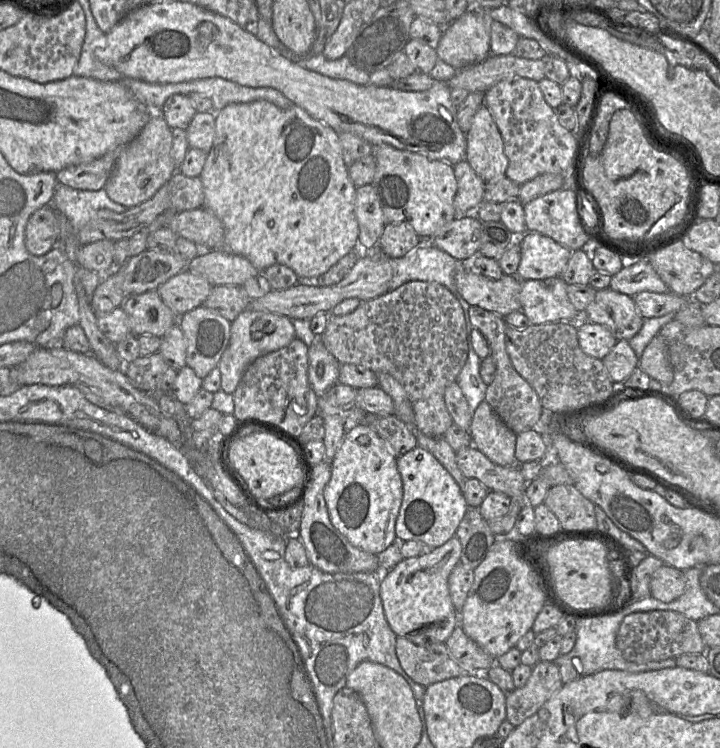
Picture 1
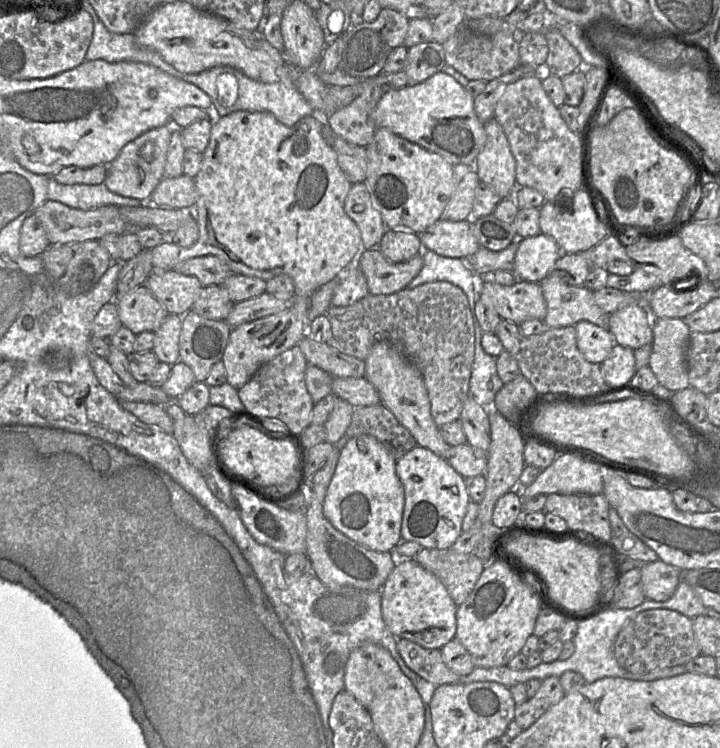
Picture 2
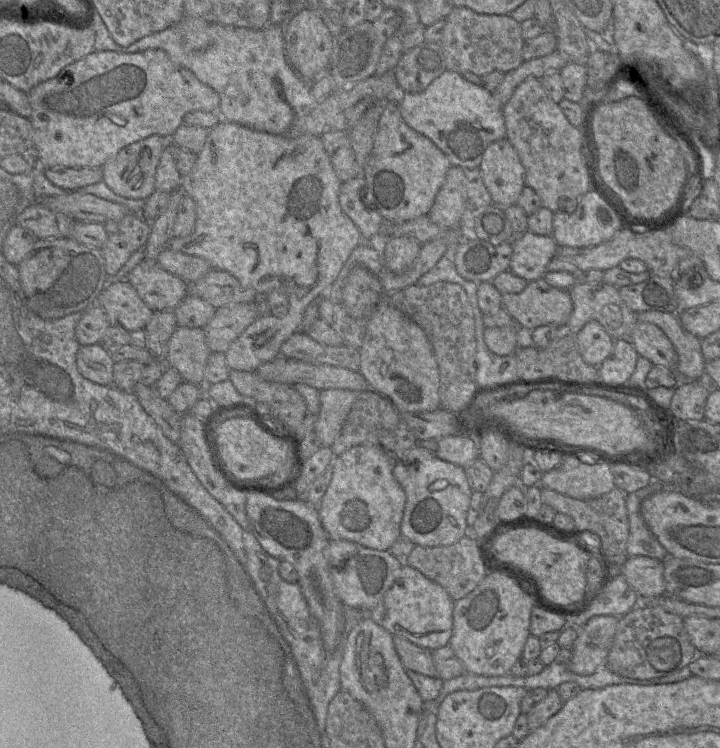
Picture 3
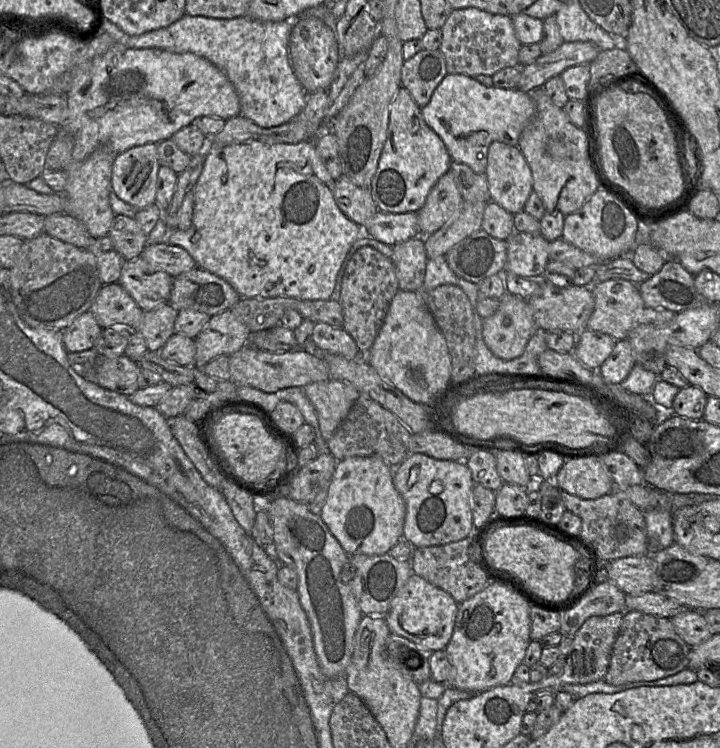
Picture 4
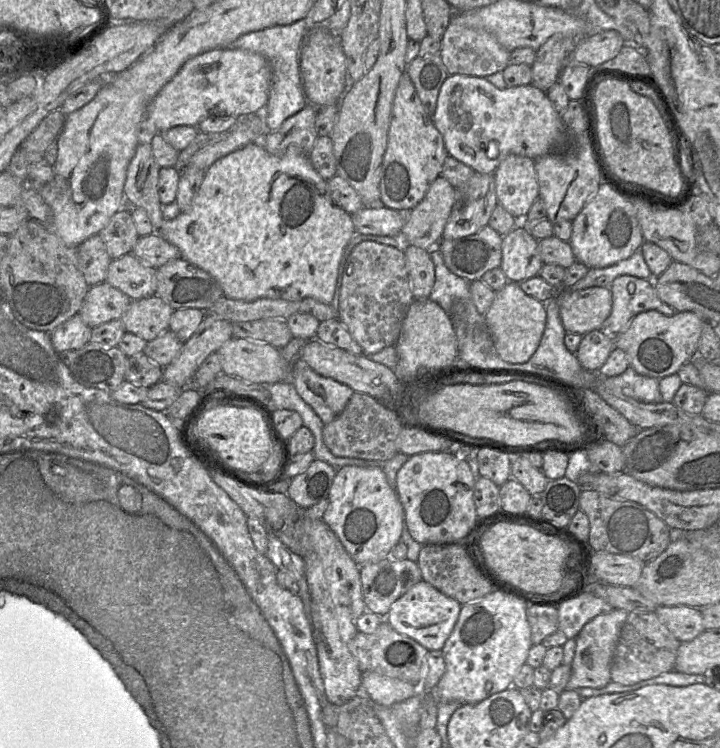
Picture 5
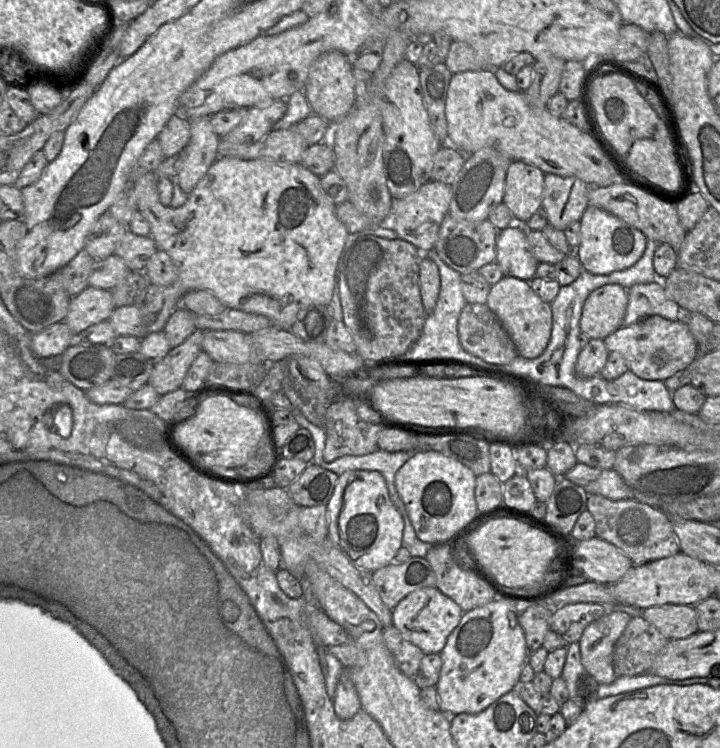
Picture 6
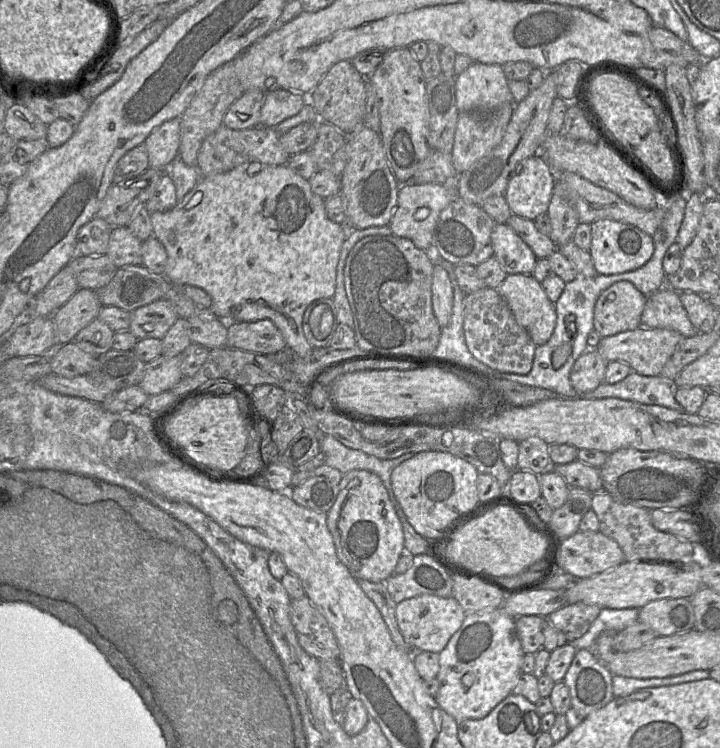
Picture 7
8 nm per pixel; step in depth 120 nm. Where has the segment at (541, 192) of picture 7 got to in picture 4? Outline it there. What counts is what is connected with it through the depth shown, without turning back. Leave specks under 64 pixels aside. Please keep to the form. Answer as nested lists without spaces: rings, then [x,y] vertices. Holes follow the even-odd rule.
[[[494,141],[489,145],[485,170],[491,201],[511,214],[524,211],[533,191],[531,169],[517,146]]]

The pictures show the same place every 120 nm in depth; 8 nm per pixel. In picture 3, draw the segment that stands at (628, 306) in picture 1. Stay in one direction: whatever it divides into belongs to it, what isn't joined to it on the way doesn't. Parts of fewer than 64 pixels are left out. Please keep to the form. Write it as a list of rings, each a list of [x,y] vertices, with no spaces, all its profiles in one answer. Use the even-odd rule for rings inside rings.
[[[637,323],[630,332],[630,343],[639,356],[645,357],[653,365],[676,371],[678,354],[666,334],[656,325]]]

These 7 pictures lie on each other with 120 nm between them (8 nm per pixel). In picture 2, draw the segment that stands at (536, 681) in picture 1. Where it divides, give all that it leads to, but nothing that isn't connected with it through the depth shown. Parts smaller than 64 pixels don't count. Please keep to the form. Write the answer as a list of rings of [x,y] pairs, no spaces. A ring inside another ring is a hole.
[[[546,677],[541,680],[539,690],[532,698],[527,699],[520,705],[516,705],[514,721],[522,730],[526,730],[550,707],[557,704],[565,694],[566,692],[561,685],[560,677]]]

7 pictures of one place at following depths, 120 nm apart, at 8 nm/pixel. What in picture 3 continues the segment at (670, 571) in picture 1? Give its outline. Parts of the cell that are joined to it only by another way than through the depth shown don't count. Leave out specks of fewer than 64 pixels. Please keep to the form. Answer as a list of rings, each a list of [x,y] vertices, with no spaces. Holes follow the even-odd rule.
[[[629,556],[622,575],[641,600],[656,599],[665,594],[664,564],[647,556]]]

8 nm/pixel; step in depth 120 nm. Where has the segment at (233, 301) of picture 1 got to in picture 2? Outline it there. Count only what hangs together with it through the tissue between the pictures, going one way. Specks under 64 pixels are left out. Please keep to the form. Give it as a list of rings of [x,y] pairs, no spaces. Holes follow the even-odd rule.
[[[212,285],[202,288],[190,311],[210,320],[225,321],[234,304],[225,288]]]

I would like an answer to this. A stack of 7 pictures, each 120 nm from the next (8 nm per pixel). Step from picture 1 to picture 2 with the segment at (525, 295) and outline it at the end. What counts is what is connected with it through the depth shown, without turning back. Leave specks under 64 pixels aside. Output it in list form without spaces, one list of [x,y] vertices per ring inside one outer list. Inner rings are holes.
[[[548,275],[539,284],[547,306],[543,319],[547,328],[574,326],[585,320],[608,329],[610,314],[595,304],[590,289],[568,285],[556,275]]]

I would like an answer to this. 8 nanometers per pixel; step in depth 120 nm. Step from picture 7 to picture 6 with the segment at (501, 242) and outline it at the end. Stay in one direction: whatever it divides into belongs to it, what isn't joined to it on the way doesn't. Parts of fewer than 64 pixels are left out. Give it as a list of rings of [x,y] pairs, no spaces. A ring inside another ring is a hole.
[[[514,224],[499,230],[496,240],[496,260],[504,276],[530,281],[539,264],[527,240],[524,225]]]

